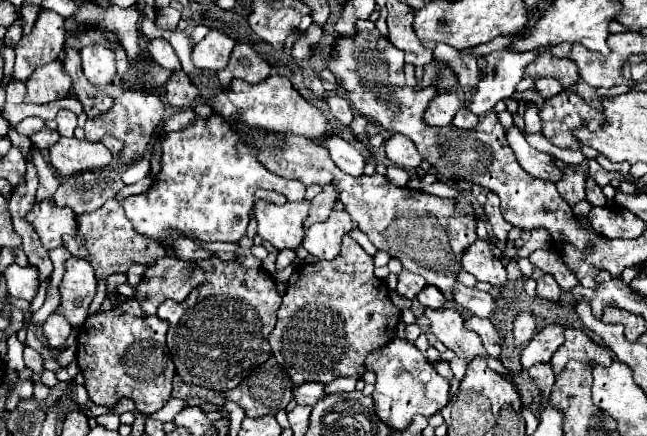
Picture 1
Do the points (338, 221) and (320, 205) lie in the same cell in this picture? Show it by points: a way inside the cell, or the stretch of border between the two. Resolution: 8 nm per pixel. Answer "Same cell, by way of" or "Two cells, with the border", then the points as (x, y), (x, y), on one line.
Two cells, with the border (305, 232), (307, 232), (307, 230), (312, 225), (314, 225), (314, 223), (324, 222), (326, 219), (328, 219), (330, 213), (334, 210)

